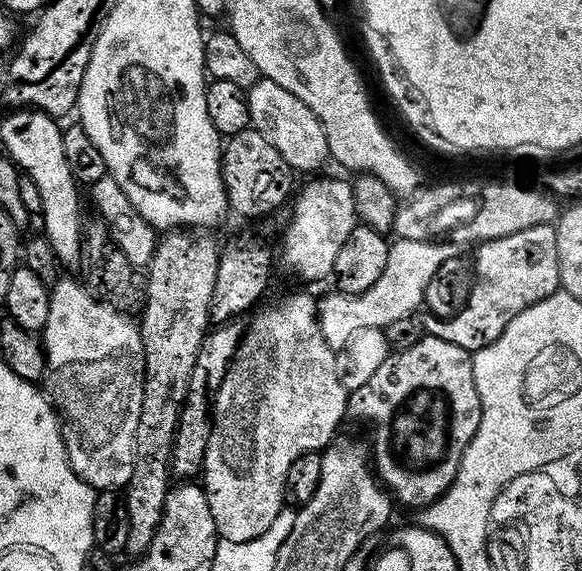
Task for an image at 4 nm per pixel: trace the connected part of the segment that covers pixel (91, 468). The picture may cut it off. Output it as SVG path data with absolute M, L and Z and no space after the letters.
M57 279L50 295L50 314L42 333L46 358L42 388L62 421L68 464L91 488L123 489L134 470L134 434L138 434L138 417L142 415L144 347L137 321L103 299L95 300L76 280Z

